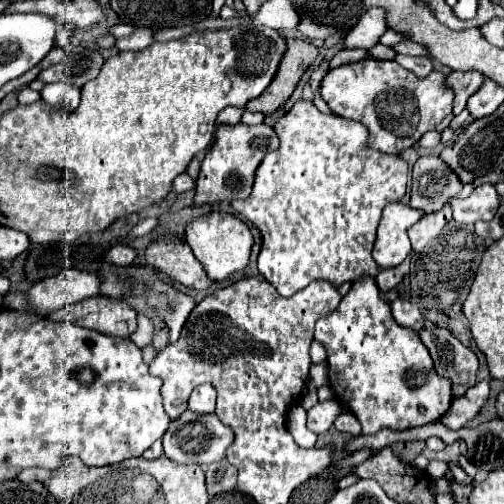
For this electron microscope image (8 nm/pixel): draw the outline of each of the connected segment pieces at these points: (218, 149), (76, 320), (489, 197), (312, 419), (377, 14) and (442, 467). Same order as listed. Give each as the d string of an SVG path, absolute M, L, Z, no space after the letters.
M267 124L259 126L219 126L215 134L215 144L211 152L201 162L201 172L197 178L197 194L195 194L195 204L213 204L221 200L237 200L237 198L247 198L253 188L253 178L255 170L265 158L265 154L273 152L279 148L279 138L275 130Z
M95 296L71 306L63 306L49 316L57 322L79 324L81 328L119 338L127 338L137 328L135 310L125 300L113 300L105 296Z
M493 184L477 186L469 198L451 200L453 218L459 224L475 224L477 220L491 220L499 208L499 194Z
M335 400L329 402L317 402L309 412L307 412L307 428L321 434L327 432L333 426L333 420L341 414L339 404Z
M371 8L357 22L357 26L347 32L347 36L343 40L343 48L345 50L351 50L351 48L371 50L387 30L389 30L389 26L387 26L387 14L385 14L385 10Z
M429 460L427 464L427 472L433 476L433 478L443 478L443 474L447 472L447 464L443 460Z

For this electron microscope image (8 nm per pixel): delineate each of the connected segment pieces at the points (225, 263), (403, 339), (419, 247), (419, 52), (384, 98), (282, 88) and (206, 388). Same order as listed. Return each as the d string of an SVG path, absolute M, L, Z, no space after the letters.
M209 212L205 216L193 218L187 224L185 240L195 254L195 258L203 264L211 280L223 280L229 274L243 270L249 262L249 254L253 246L253 236L249 228L237 216L227 212Z
M369 274L353 282L351 290L329 316L319 318L315 340L327 348L329 386L335 398L361 422L363 434L375 434L383 428L407 430L423 426L439 420L449 410L451 382L437 376L429 350L417 332L395 322L375 278Z
M445 206L441 212L435 212L435 214L427 214L423 216L415 226L409 228L409 238L411 238L411 244L413 244L413 252L423 252L423 248L433 242L441 228L451 220L451 208Z
M401 42L401 44L395 44L393 48L395 48L399 54L411 54L411 56L425 56L425 54L429 54L427 46L417 44L417 42Z
M371 54L329 70L319 92L337 116L365 124L369 128L369 146L387 154L401 154L405 148L411 148L421 134L435 130L453 108L451 86L447 86L447 76L443 72L417 78L395 60L379 60Z
M287 40L287 52L281 60L279 74L275 74L271 86L259 96L247 102L249 112L261 112L261 114L273 114L279 110L295 92L301 76L305 70L315 62L317 48L311 42L305 40Z
M201 384L191 392L189 410L195 414L213 414L215 412L215 388L211 384Z

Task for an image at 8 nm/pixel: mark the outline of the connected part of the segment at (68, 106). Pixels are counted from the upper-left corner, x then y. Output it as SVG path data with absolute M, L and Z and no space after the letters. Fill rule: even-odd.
M57 82L57 84L45 84L41 90L41 98L45 104L49 104L53 110L65 110L73 112L79 106L79 88L67 84L67 82Z

